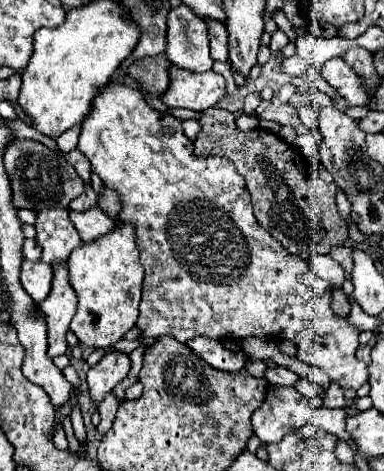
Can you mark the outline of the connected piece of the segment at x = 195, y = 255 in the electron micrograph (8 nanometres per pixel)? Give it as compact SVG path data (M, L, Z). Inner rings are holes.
M109 81L107 85L103 85L103 87L95 93L95 97L93 97L93 101L91 101L91 111L87 113L87 117L85 117L85 119L83 119L83 123L81 123L81 135L79 135L79 145L77 145L77 149L79 149L83 155L87 155L87 157L89 157L93 171L95 171L95 173L103 179L103 183L105 183L107 187L111 187L111 189L119 191L119 195L121 195L121 199L123 199L123 211L121 211L119 219L121 219L121 221L129 221L129 223L133 223L133 225L135 225L135 229L137 229L137 247L139 247L139 251L141 251L141 263L143 263L143 267L145 267L145 279L143 279L143 299L141 299L141 315L139 315L139 321L137 321L137 327L139 327L139 331L141 331L141 337L139 337L139 345L137 345L137 348L129 354L129 358L131 360L130 371L125 379L123 379L114 389L120 403L125 401L125 390L139 380L138 374L142 368L143 353L145 350L143 341L145 341L145 339L149 339L149 337L163 337L163 335L173 335L173 337L175 337L175 339L179 339L181 343L187 343L189 339L193 339L193 337L197 337L197 335L207 335L207 337L211 337L211 339L235 339L235 341L241 341L241 339L247 339L247 337L253 337L253 335L257 335L257 337L275 337L275 339L291 339L291 341L297 345L297 357L299 357L301 361L305 361L305 363L309 363L309 365L313 365L313 367L317 367L317 369L325 371L325 373L329 375L329 379L331 379L331 381L337 381L343 389L345 389L345 387L359 389L359 387L367 381L367 367L365 367L365 365L363 365L363 363L355 357L355 351L357 351L357 347L359 347L357 337L359 337L360 331L353 329L353 327L349 327L349 325L347 325L347 321L345 321L343 317L337 317L337 315L335 315L333 309L331 309L331 305L329 305L329 303L331 303L331 289L323 283L323 279L319 279L319 277L313 273L313 269L311 269L311 265L309 265L307 261L299 259L297 255L291 255L285 247L281 247L281 243L279 243L277 239L273 239L273 237L269 235L269 231L265 231L265 229L257 223L257 219L255 219L255 215L253 215L253 209L251 209L251 203L249 203L249 191L247 191L247 187L245 187L245 179L243 179L243 177L235 171L235 167L229 163L229 159L225 159L225 157L197 157L197 155L193 153L193 141L191 141L191 139L183 133L181 119L177 119L177 117L173 117L173 115L161 115L159 111L155 111L153 107L149 107L149 105L147 105L147 101L145 101L145 97L143 97L143 93L141 93L139 89L129 87L129 85L119 85L119 83Z

